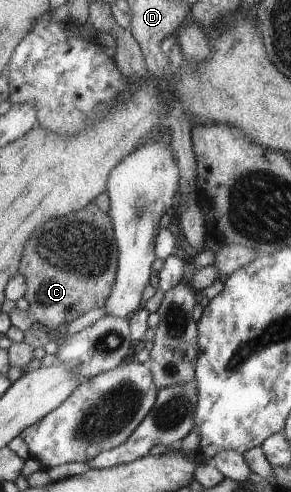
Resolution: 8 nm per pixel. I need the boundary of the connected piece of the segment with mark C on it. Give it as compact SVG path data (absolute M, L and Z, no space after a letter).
M93 203L73 217L47 221L25 245L19 274L25 278L25 299L34 323L46 331L62 331L79 316L106 304L118 266L112 219Z

